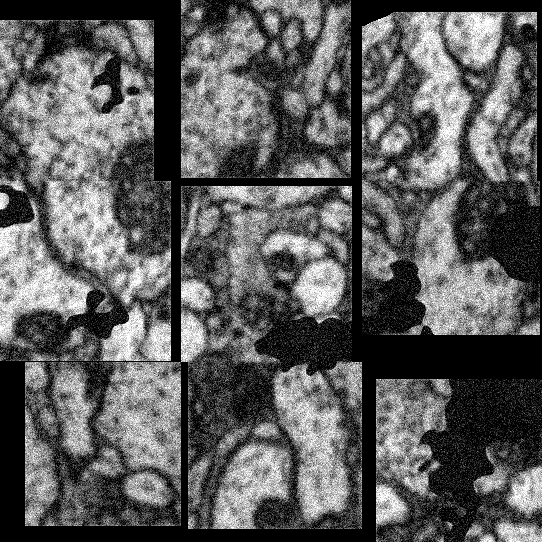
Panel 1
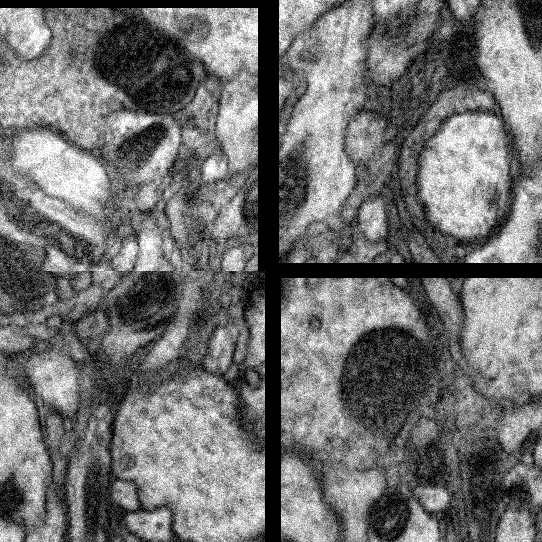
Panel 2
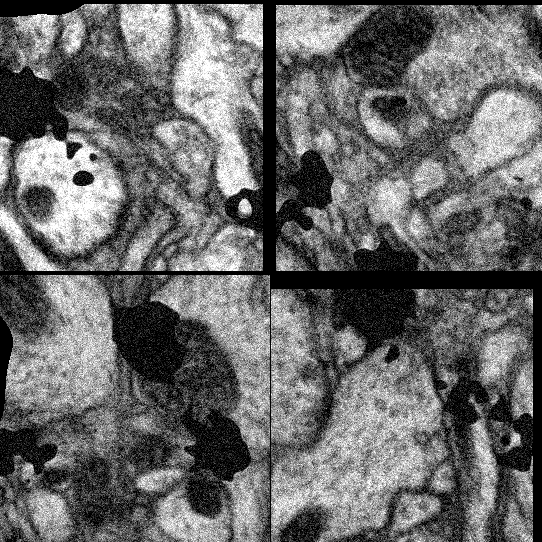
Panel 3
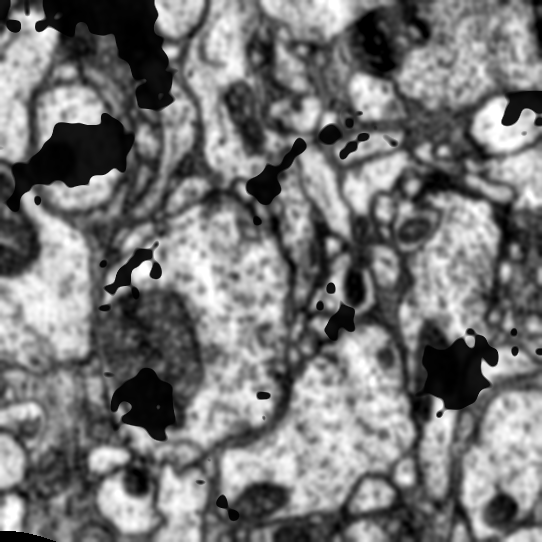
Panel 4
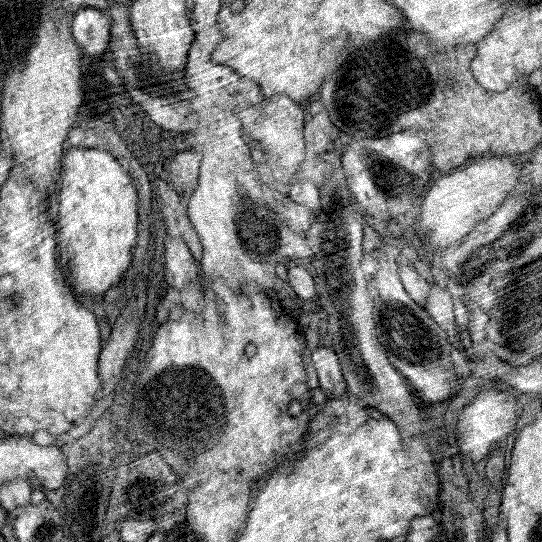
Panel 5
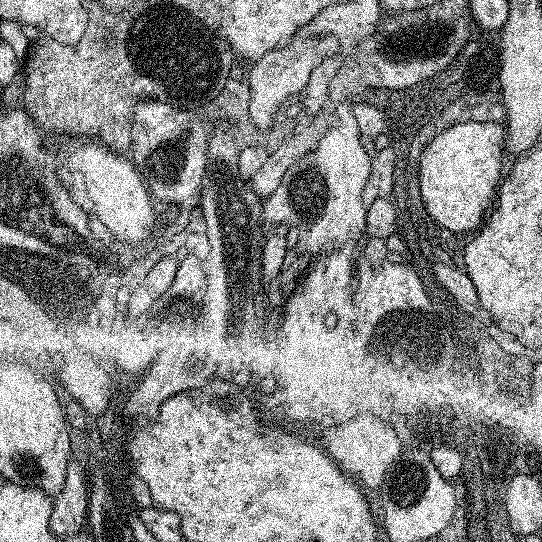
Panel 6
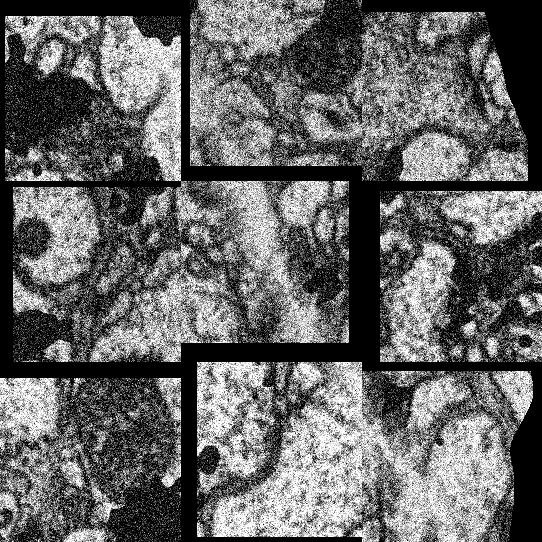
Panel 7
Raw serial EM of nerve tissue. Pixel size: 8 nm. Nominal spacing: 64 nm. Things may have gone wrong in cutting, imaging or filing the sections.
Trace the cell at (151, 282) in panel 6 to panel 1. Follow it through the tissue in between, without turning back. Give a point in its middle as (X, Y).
(291, 36)

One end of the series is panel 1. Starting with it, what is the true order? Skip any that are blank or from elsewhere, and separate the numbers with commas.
1, 4, 7, 3, 2, 5, 6

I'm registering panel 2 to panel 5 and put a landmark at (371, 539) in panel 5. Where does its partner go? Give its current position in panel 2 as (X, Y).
(175, 509)

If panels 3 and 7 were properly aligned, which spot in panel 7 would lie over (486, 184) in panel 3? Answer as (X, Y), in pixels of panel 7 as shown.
(428, 217)

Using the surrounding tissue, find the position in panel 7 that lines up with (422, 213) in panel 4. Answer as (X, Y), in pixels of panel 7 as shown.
(389, 251)

